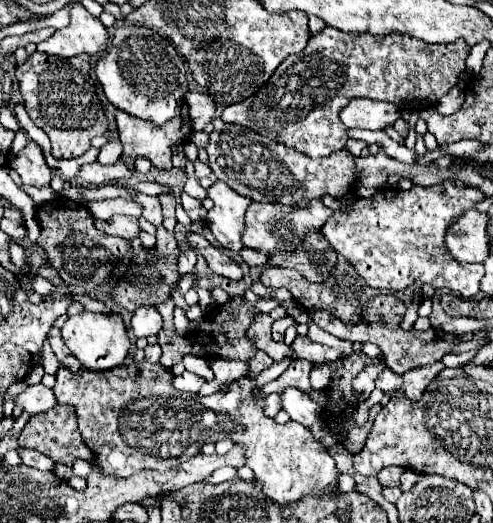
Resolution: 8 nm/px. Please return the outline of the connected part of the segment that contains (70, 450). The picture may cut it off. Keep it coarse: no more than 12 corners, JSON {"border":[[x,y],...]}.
{"border":[[75,409],[33,415],[19,445],[73,465],[91,459]]}

